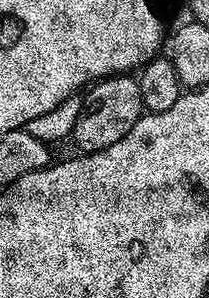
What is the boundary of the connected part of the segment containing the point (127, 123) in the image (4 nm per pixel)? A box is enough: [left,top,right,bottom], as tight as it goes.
[70,76,145,155]

